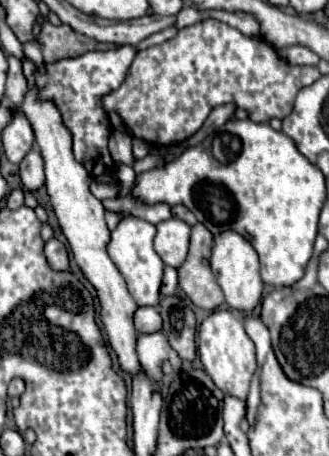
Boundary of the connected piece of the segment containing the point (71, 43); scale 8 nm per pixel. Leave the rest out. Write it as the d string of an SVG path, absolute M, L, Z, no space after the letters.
M45 21L45 33L39 33L37 41L43 45L43 59L45 63L55 63L59 59L67 57L79 57L87 51L99 49L117 49L119 45L107 45L107 43L97 43L95 39L73 31L69 25L53 25Z

